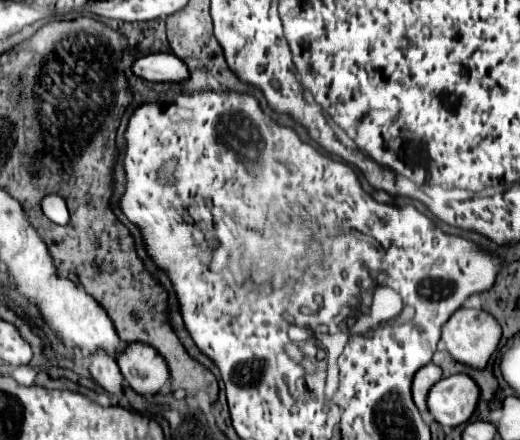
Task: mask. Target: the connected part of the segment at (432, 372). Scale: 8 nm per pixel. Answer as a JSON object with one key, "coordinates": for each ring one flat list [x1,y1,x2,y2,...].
{"coordinates":[[428,363,426,367,420,367,414,375,414,381,412,381,412,399,422,415,422,419,426,423,432,423,432,417,426,409,426,395,428,395,428,389,442,377,442,369,434,363]]}

